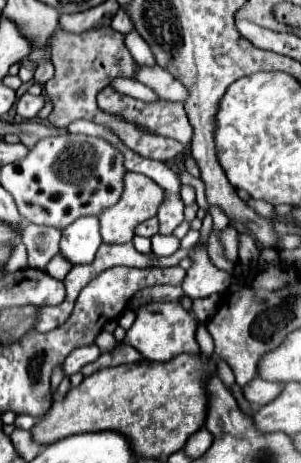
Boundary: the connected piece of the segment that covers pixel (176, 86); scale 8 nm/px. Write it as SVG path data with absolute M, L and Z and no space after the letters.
M136 65L138 67L138 75L134 75L136 81L144 83L146 87L150 87L160 99L168 99L168 101L186 101L188 91L184 89L184 85L174 79L166 69L152 65Z

